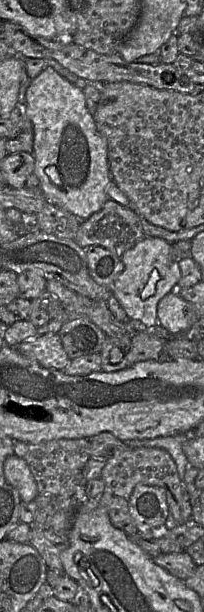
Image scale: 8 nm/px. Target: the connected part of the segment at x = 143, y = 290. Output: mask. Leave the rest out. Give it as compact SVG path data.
M145 237L130 249L124 251L120 258L123 262L124 269L109 289L126 312L129 320L139 322L144 328L155 328L158 325L158 302L165 295L177 290L177 283L181 275L172 244L161 238Z

